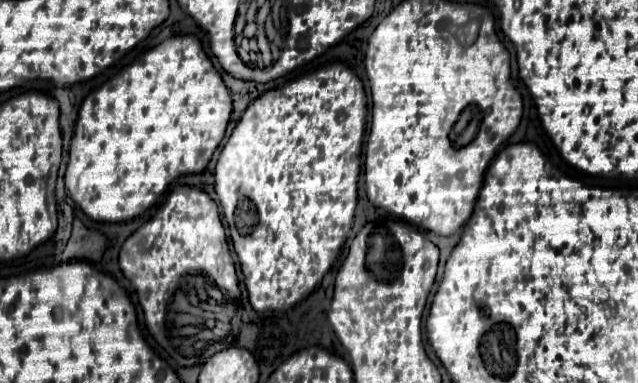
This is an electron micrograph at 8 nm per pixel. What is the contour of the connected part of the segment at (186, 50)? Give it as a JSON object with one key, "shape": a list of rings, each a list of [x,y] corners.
{"shape":[[[174,36],[93,90],[80,106],[70,144],[66,190],[94,222],[126,222],[146,212],[156,198],[180,176],[200,174],[220,140],[232,114],[230,90],[204,54],[198,38]]]}

